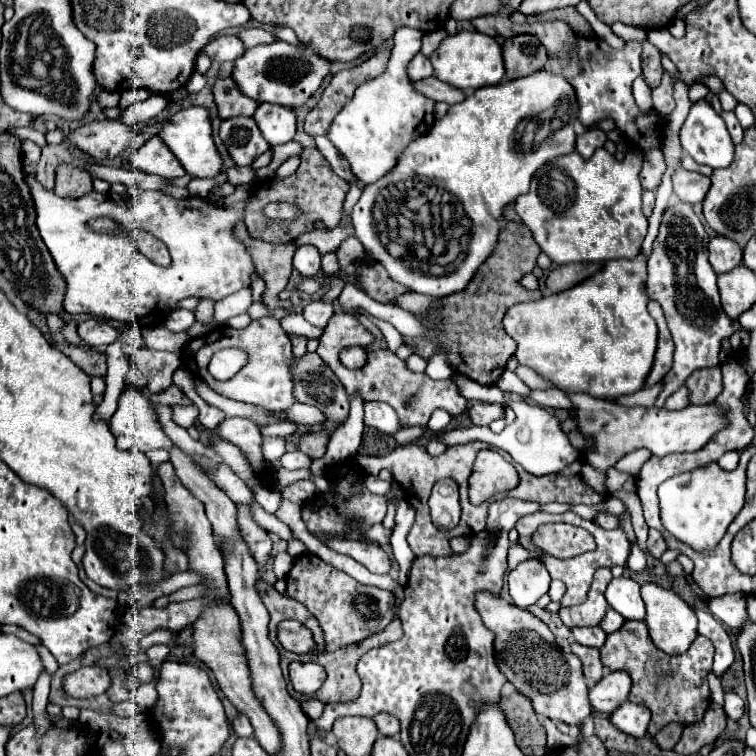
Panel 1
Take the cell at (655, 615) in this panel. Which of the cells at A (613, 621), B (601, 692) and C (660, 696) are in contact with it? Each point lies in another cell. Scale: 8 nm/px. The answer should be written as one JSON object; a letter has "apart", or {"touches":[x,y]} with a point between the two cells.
{"A":"apart","B":"apart","C":{"touches":[661,649]}}

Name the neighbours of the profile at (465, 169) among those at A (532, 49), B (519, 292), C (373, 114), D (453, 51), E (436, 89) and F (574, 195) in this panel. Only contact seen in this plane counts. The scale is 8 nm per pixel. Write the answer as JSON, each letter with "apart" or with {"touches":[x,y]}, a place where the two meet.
{"A":{"touches":[525,75]},"B":{"touches":[480,266]},"C":{"touches":[401,151]},"D":{"touches":[484,86]},"E":{"touches":[459,101]},"F":{"touches":[536,170]}}

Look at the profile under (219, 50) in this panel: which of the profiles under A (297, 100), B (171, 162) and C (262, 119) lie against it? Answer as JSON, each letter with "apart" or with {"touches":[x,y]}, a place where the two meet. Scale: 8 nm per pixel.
{"A":{"touches":[241,55]},"B":"apart","C":"apart"}

